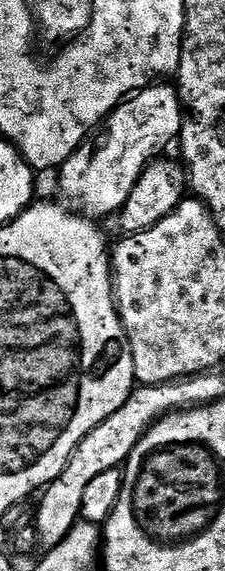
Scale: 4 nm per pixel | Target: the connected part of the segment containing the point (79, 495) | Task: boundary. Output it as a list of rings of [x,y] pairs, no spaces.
[[[187,376],[174,382],[162,382],[160,385],[138,386],[130,393],[124,406],[84,437],[66,462],[64,471],[44,490],[45,495],[35,518],[35,524],[38,534],[43,535],[44,542],[46,539],[48,546],[57,545],[58,541],[66,538],[77,524],[82,512],[84,489],[91,479],[102,472],[122,466],[133,453],[138,439],[155,420],[180,407],[198,406],[205,399],[202,397],[207,396],[209,391],[200,381],[200,378]]]

